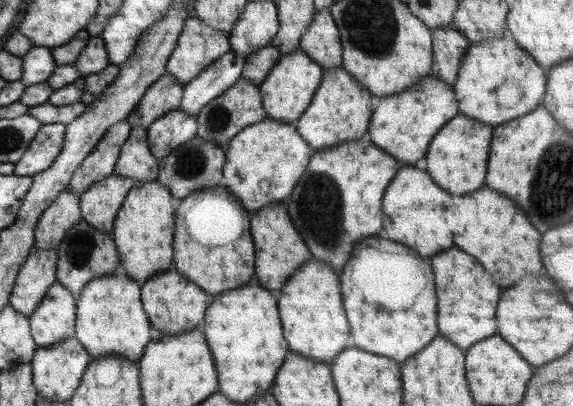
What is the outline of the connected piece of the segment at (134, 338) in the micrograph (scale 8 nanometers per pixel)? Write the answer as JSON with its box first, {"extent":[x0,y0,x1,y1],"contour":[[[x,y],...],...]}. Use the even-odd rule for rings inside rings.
{"extent":[74,272,152,364],"contour":[[[122,272],[89,279],[75,305],[74,337],[93,356],[117,356],[137,364],[151,339],[152,326],[140,302],[140,285]]]}

